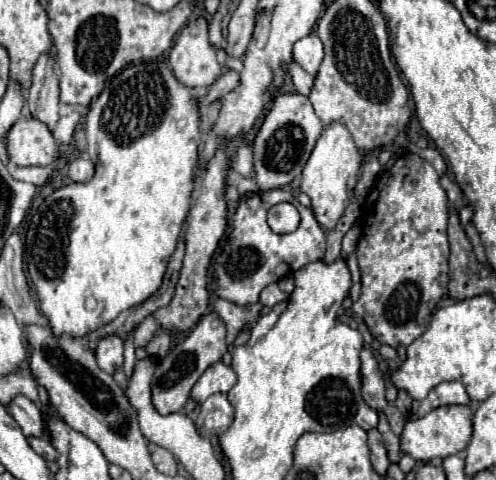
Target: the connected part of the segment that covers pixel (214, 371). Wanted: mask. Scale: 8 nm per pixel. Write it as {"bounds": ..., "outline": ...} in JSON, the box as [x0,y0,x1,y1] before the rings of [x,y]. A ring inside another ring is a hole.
{"bounds":[191,361,237,403],"outline":[[[219,361],[219,363],[211,365],[201,375],[201,379],[195,383],[195,387],[191,391],[191,399],[195,403],[203,403],[213,393],[227,393],[235,383],[237,383],[235,371]]]}

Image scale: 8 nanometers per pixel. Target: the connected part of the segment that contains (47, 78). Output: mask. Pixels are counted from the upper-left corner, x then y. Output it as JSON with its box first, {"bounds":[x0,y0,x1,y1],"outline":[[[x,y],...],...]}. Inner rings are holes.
{"bounds":[27,55,59,131],"outline":[[[41,55],[33,67],[33,85],[27,91],[27,105],[31,115],[45,123],[49,131],[59,121],[59,81],[55,71],[55,55]]]}

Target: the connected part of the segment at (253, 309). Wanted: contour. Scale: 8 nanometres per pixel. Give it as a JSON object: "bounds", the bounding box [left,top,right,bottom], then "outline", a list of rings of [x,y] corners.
{"bounds":[213,299,263,345],"outline":[[[217,299],[213,303],[213,311],[225,321],[225,327],[227,327],[227,339],[225,341],[229,345],[235,341],[235,337],[239,335],[239,331],[245,325],[251,325],[251,323],[257,323],[259,321],[261,309],[263,309],[261,303],[255,303],[251,307],[231,305],[231,301],[223,301],[223,299]]]}

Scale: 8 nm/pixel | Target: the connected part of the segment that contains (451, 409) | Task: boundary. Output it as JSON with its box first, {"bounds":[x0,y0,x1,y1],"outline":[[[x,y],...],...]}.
{"bounds":[401,405,471,463],"outline":[[[447,405],[433,409],[421,419],[409,419],[401,433],[401,453],[411,455],[415,461],[429,463],[435,457],[449,457],[461,453],[471,439],[471,407],[467,405]]]}

